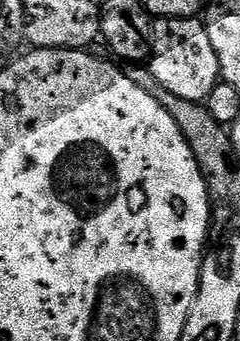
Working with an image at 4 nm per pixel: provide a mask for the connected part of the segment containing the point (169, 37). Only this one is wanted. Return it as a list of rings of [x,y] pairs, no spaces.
[[[167,16],[153,21],[150,33],[150,54],[148,65],[154,80],[162,92],[171,92],[176,98],[188,98],[188,102],[205,102],[208,94],[220,83],[216,50],[212,50],[212,41],[201,19],[192,16]]]

